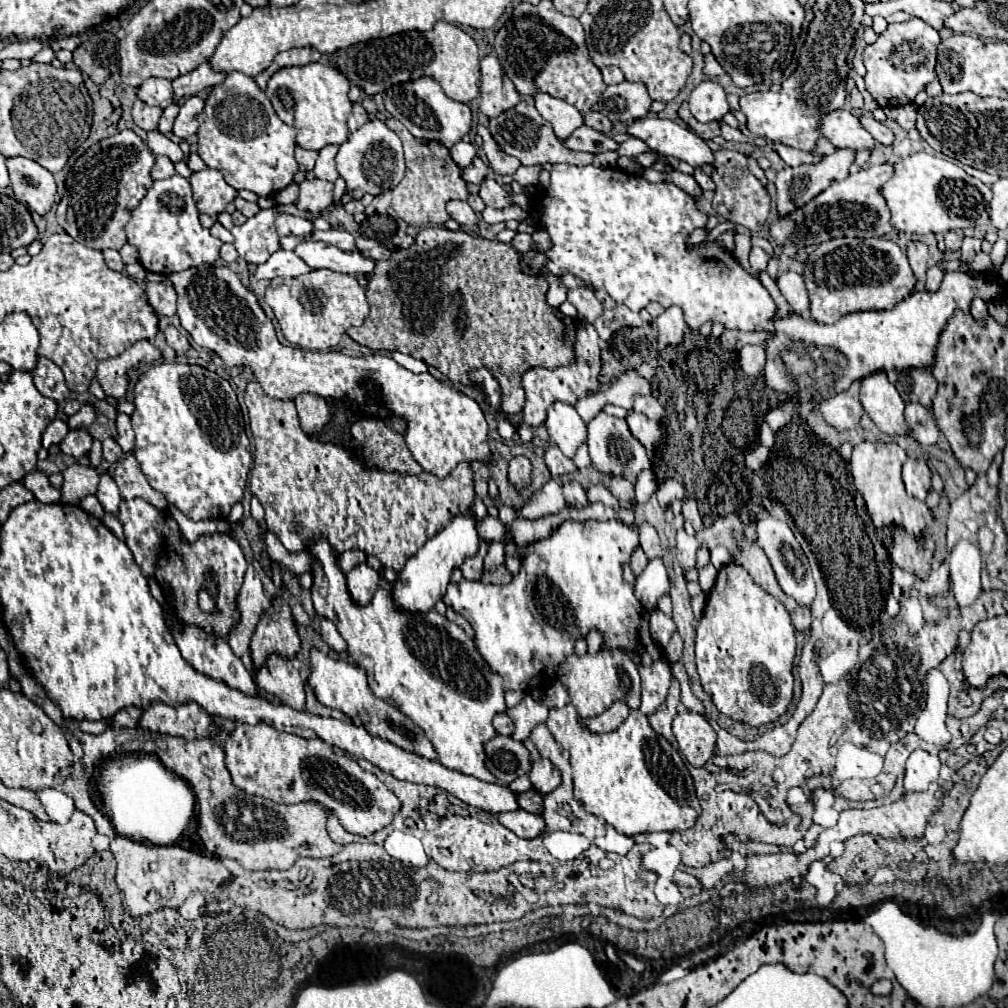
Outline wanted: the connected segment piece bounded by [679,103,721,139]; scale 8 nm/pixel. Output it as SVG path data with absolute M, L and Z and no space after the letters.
M683 103L681 105L681 109L679 109L679 117L699 135L699 137L703 137L703 139L713 139L713 137L717 137L717 135L721 135L721 131L719 131L719 123L718 121L712 121L709 123L699 123L691 113L689 113L689 107L687 107L687 103Z

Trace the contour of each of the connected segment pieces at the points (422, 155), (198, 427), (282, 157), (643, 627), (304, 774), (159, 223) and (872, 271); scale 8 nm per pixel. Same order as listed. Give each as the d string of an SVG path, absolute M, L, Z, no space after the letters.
M387 119L387 125L401 137L405 147L405 163L407 171L403 181L393 189L393 201L391 207L397 211L397 215L413 227L425 227L425 225L443 225L449 215L445 211L447 201L451 199L467 199L467 185L461 181L461 169L451 159L449 149L441 143L427 141L419 143L405 125L401 125L397 119Z
M159 363L153 365L147 373L143 373L135 383L133 405L135 405L135 411L131 415L135 431L133 453L149 485L161 491L165 499L173 503L191 521L227 519L231 507L243 497L247 475L253 463L239 401L229 381L199 365Z
M229 73L223 83L211 89L197 119L197 153L207 167L221 171L233 189L247 189L259 197L275 197L281 189L293 183L295 173L299 171L295 159L297 131L277 117L269 97L259 89L253 77L245 73Z
M563 521L549 537L545 537L545 539L541 539L541 541L535 541L535 543L531 543L531 545L525 547L525 553L523 553L523 559L521 559L521 571L519 571L517 577L511 579L511 583L507 583L507 585L485 585L485 583L481 583L481 581L465 581L465 579L463 579L459 585L453 585L453 583L449 585L449 589L447 589L445 597L443 597L443 601L447 601L447 605L451 605L459 615L463 615L463 617L471 623L471 627L475 629L475 643L477 643L477 649L479 649L481 657L489 663L491 671L493 671L493 673L499 673L499 675L503 677L503 689L505 689L505 691L513 689L513 691L523 691L523 693L527 693L527 691L533 691L533 689L547 689L547 687L555 681L559 663L561 663L569 653L573 653L575 641L581 639L581 637L585 637L593 627L597 627L597 629L603 633L603 637L605 637L605 647L607 647L607 649L611 649L611 647L625 647L627 653L629 653L629 655L633 657L633 661L637 663L639 673L641 673L641 683L643 683L641 711L643 711L645 715L651 715L651 713L665 701L665 695L667 695L667 689L669 689L669 681L671 681L671 665L669 665L669 661L663 657L663 653L657 651L657 645L649 639L649 635L647 635L647 619L645 619L645 615L643 615L643 611L641 611L641 603L639 603L637 597L633 595L633 587L631 587L629 583L625 583L625 579L623 579L623 565L631 561L631 555L635 553L637 547L639 547L639 527L637 527L637 523L625 525L625 523L619 523L619 521L587 521L587 523L583 523L583 521Z
M239 723L227 735L225 765L233 777L233 785L241 791L283 805L309 799L317 801L325 805L353 835L367 837L383 829L401 807L395 793L389 791L373 773L361 769L349 755L337 755L331 745L317 737L303 739L299 735L277 731L265 723Z
M181 175L153 181L125 229L129 245L139 251L139 263L151 273L171 275L189 267L213 265L219 259L221 241L211 237L209 229L199 223L199 211L191 195L191 185Z
M881 237L873 239L831 239L821 243L805 261L803 281L811 299L811 317L817 323L835 323L853 311L893 309L897 301L913 293L917 277L905 251Z

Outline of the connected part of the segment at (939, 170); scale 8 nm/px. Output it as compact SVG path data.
M913 153L905 159L893 161L893 177L879 189L891 211L891 225L903 233L947 233L953 229L975 227L977 219L987 213L985 191L979 189L971 175L967 175L953 161L929 155Z

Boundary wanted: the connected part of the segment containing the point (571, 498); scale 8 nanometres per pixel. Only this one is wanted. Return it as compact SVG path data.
M567 481L567 483L563 485L563 495L565 495L565 501L571 503L573 507L577 507L577 509L589 505L587 495L585 495L585 489L583 489L581 483L577 483L577 481Z

